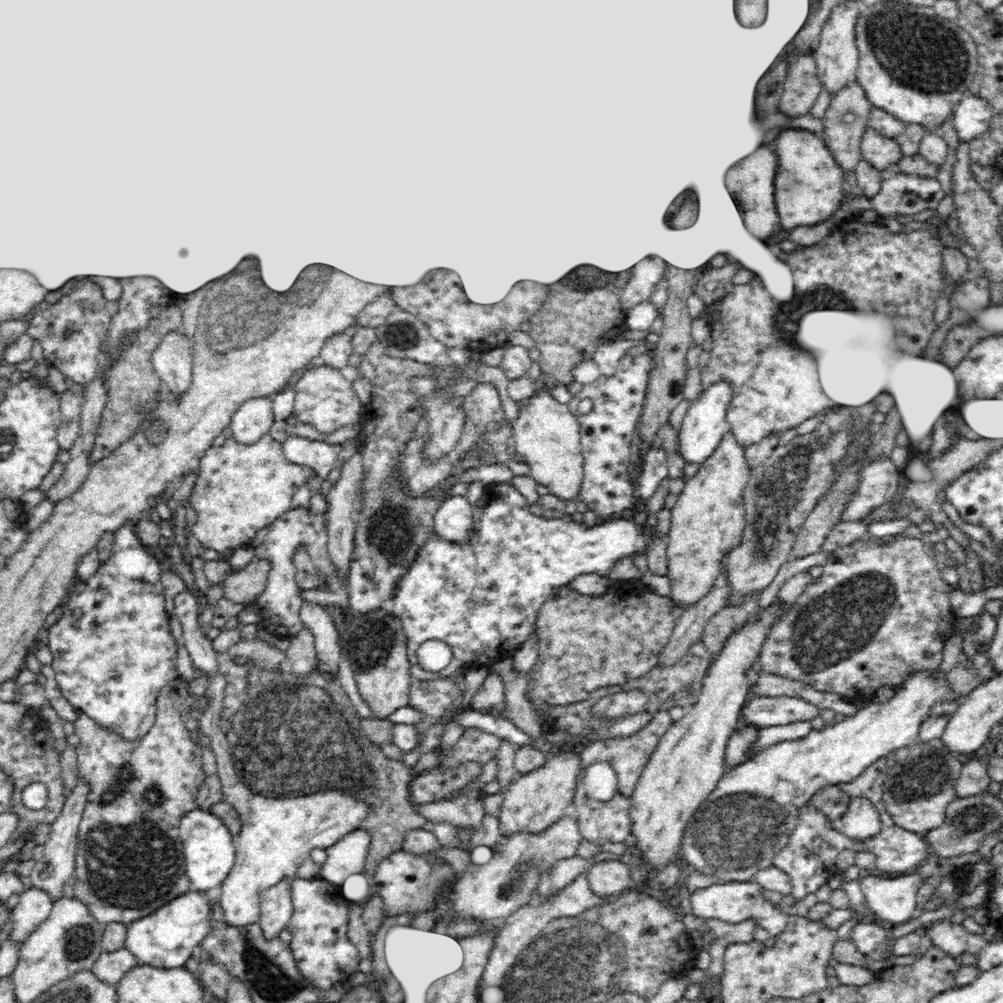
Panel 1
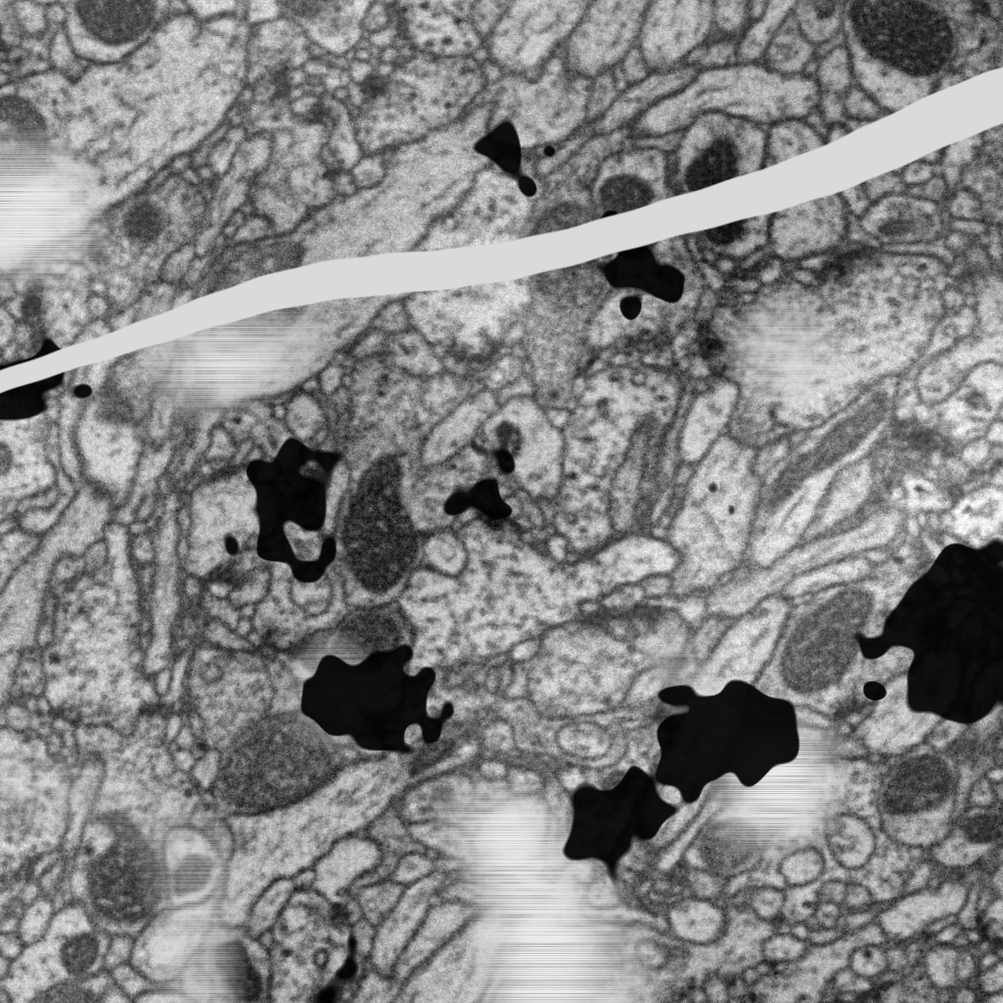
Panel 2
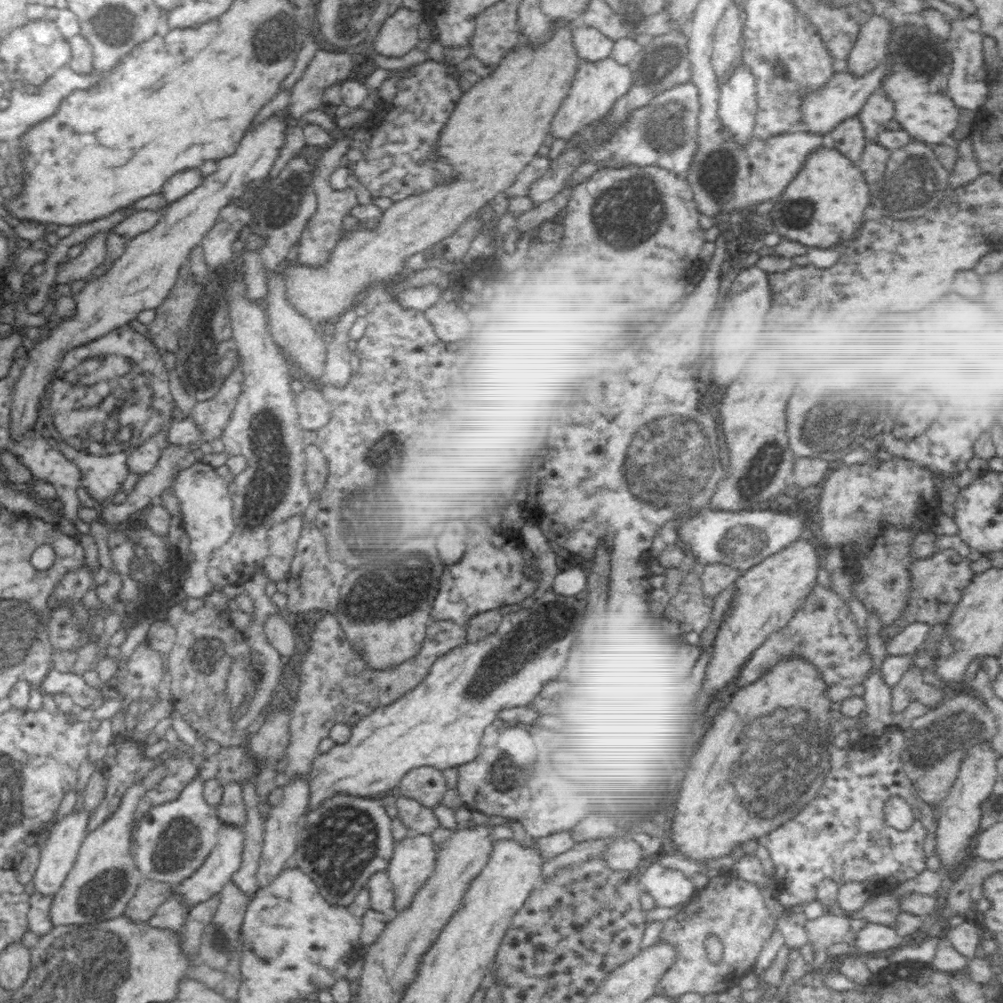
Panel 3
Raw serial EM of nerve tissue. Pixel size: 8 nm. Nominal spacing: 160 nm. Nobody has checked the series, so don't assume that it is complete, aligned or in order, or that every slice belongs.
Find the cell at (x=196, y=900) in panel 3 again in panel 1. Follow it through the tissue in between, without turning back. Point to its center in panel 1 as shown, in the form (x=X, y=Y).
(x=165, y=939)

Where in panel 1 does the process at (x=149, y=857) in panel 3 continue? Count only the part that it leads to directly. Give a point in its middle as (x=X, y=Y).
(x=210, y=850)

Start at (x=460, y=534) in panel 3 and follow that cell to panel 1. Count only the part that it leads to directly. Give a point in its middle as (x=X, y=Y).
(x=454, y=520)

